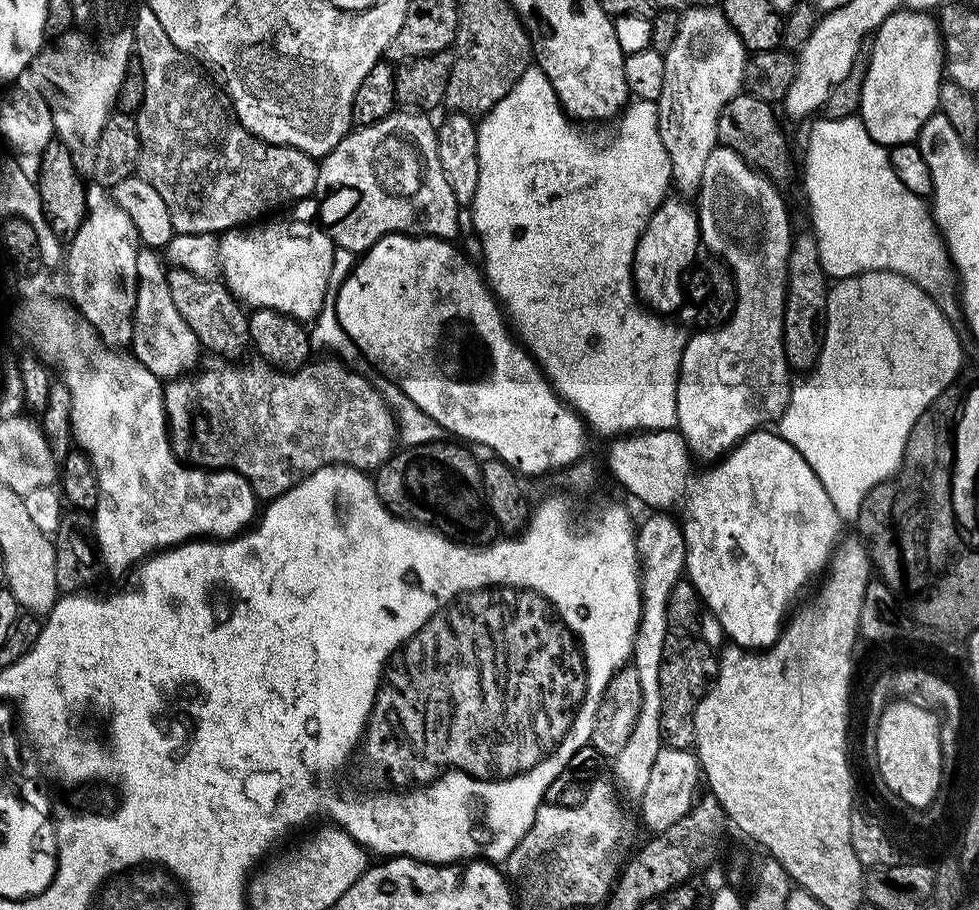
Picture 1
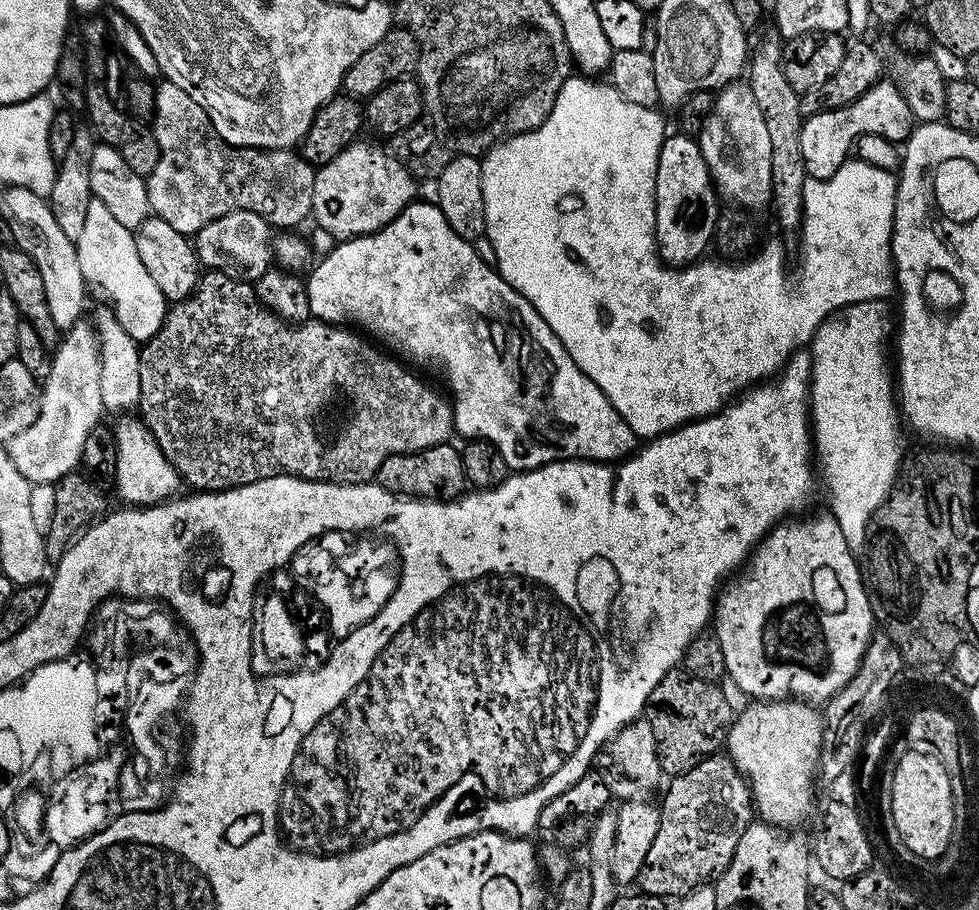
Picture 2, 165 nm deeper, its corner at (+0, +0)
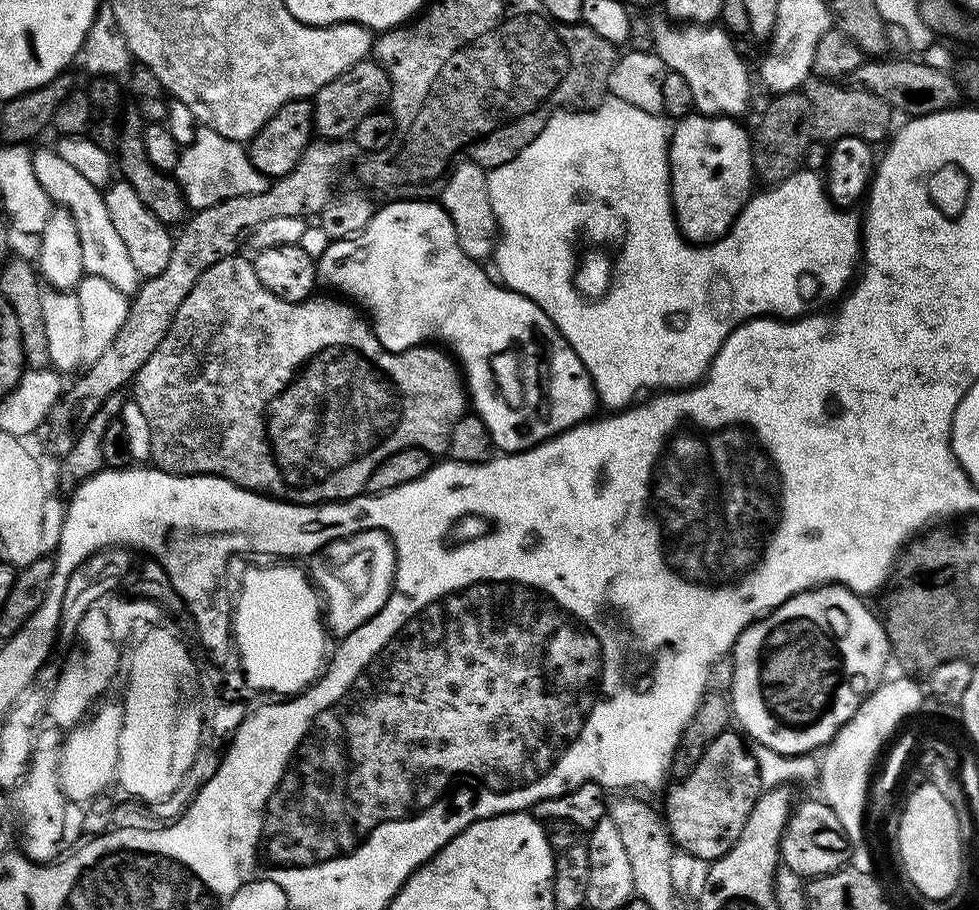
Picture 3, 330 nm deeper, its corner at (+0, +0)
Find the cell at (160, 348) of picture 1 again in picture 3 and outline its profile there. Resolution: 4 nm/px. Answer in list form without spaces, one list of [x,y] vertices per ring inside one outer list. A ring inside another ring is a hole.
[[[53,155],[49,164],[35,165],[36,177],[44,188],[49,201],[56,200],[61,209],[67,210],[74,218],[78,238],[82,246],[82,262],[84,271],[89,276],[100,276],[125,294],[135,293],[138,277],[134,262],[130,262],[130,254],[126,246],[122,246],[122,238],[118,238],[118,230],[114,230],[114,222],[110,222],[110,214],[106,210],[104,192],[97,185],[89,182],[74,166]]]

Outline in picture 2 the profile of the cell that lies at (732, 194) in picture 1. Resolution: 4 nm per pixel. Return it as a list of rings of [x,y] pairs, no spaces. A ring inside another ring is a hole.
[[[733,82],[715,93],[712,110],[705,118],[704,125],[700,127],[698,143],[702,150],[702,158],[706,158],[708,173],[712,175],[712,187],[725,205],[735,206],[740,210],[767,209],[771,205],[770,137],[766,131],[766,122],[762,118],[762,109],[754,98],[754,90],[750,90],[746,82]]]

